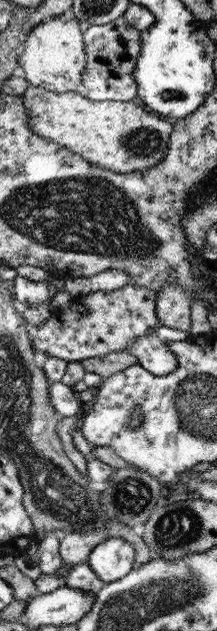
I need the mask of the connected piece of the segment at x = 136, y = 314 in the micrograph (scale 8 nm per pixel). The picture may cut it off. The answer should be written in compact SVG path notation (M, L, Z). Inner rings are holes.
M129 284L111 292L93 292L85 296L72 297L71 306L67 310L56 308L51 318L36 326L37 333L31 337L31 344L33 348L44 352L47 356L61 358L67 362L103 358L111 352L125 351L125 348L129 348L137 338L147 336L161 325L156 315L155 300L156 293L149 288L137 288Z

